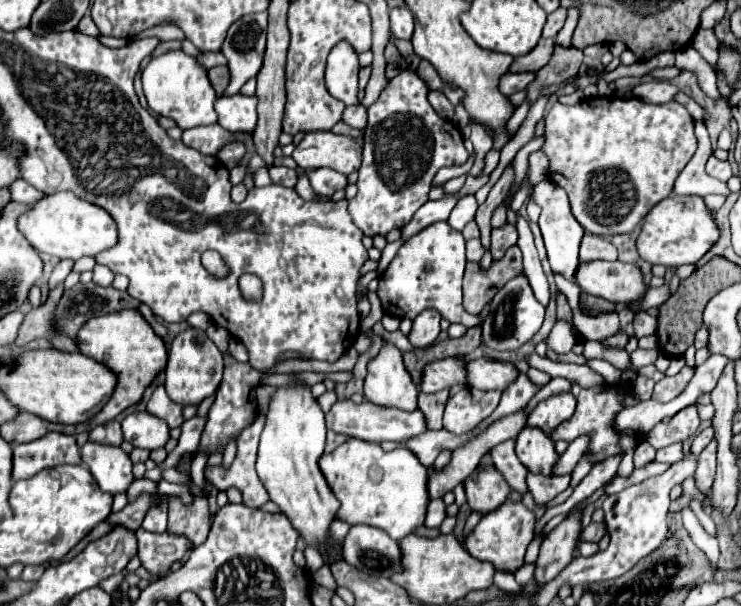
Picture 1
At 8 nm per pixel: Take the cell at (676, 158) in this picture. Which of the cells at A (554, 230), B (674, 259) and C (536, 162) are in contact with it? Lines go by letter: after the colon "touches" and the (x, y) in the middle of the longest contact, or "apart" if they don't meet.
A: touches (569, 202)
B: touches (653, 207)
C: touches (548, 160)

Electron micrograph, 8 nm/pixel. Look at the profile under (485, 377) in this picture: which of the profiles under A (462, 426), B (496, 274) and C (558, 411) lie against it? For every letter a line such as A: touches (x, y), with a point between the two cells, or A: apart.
A: touches (484, 390)
B: apart
C: apart

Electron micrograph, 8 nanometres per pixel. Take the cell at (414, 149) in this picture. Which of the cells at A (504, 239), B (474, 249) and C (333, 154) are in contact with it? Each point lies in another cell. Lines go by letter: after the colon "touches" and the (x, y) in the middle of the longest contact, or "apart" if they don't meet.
A: apart
B: apart
C: touches (362, 155)

